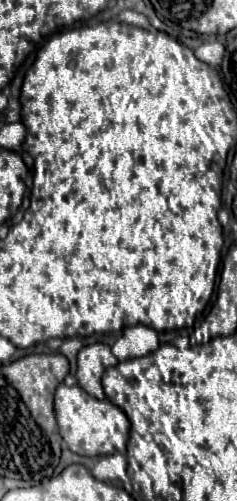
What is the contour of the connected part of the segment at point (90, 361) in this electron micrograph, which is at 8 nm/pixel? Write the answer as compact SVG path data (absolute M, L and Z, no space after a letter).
M98 342L98 344L90 344L84 346L78 352L78 386L84 388L90 396L104 400L104 390L102 390L102 374L108 366L118 364L116 356L112 354L110 346Z

